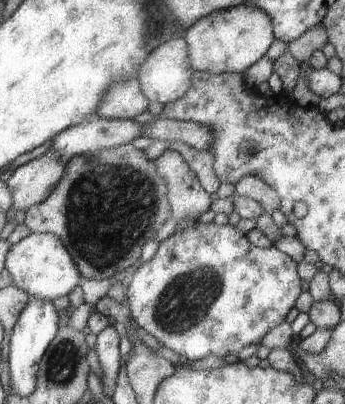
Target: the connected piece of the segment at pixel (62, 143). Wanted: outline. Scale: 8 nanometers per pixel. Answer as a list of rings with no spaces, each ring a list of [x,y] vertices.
[[[96,114],[81,124],[58,132],[52,139],[53,149],[66,163],[72,156],[130,143],[142,136],[143,123],[133,119],[108,119]]]

